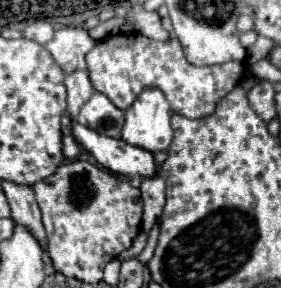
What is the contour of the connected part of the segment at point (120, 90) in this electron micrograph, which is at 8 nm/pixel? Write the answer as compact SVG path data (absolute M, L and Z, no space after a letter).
M139 32L107 36L105 40L99 40L85 58L93 88L109 96L109 100L117 108L127 110L145 88L157 86L165 92L171 110L187 118L201 118L213 114L217 100L225 98L245 74L243 62L229 62L219 66L193 66L185 60L177 38L173 38L171 42L157 42L147 36L141 36Z

